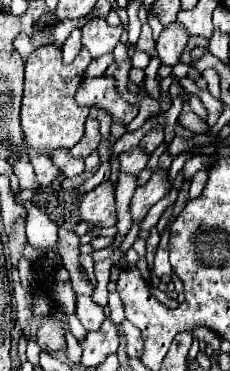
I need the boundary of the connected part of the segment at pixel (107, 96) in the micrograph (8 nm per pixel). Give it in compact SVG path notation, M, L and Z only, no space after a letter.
M111 76L83 78L79 90L75 92L75 102L79 102L79 106L95 106L105 110L111 114L113 122L119 124L129 124L139 112L137 106L123 100L117 92L117 82Z

